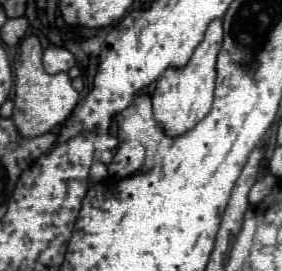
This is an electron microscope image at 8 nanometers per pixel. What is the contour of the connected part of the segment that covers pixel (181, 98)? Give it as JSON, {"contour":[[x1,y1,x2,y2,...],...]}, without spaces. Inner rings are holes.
{"contour":[[213,19,207,27,205,39,197,45,197,49,191,55,189,63,181,69,169,67,159,77,155,93,153,93,153,115,155,115,155,121,165,129,167,135,187,133,211,111,215,77,217,77,215,61,217,61,217,53,221,49,221,43,223,43,223,21]]}

